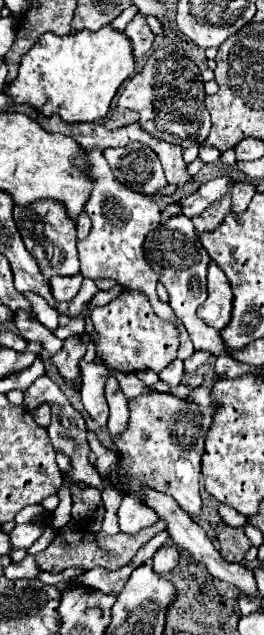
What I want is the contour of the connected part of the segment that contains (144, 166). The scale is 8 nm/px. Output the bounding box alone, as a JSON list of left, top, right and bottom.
[104,142,168,194]

